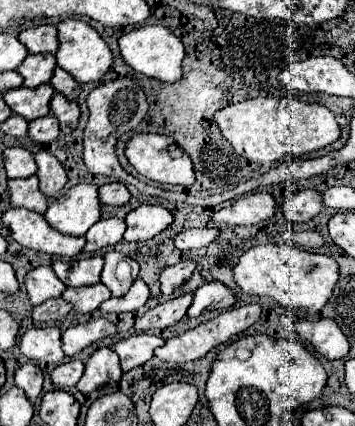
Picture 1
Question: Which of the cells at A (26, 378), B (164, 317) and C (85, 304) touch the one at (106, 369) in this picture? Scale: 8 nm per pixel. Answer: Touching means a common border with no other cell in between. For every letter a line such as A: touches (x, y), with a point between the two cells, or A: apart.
A: apart
B: apart
C: apart

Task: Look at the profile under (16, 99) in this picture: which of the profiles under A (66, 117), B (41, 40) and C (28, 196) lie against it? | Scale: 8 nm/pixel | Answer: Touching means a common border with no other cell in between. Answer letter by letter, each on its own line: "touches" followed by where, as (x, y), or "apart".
A: touches (49, 102)
B: apart
C: apart

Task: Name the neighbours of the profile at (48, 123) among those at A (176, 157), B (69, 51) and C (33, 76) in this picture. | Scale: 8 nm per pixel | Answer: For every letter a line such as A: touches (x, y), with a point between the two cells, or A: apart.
A: apart
B: apart
C: apart

